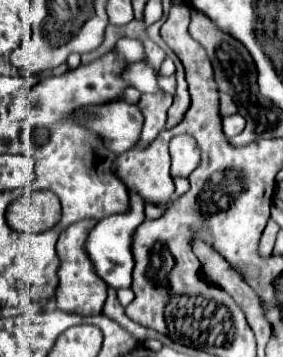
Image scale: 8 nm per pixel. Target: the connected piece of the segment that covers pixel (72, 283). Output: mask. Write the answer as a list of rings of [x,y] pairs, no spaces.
[[[93,219],[77,221],[59,233],[57,253],[61,259],[61,267],[59,267],[59,287],[55,293],[55,301],[57,301],[55,307],[61,311],[93,315],[93,313],[101,313],[101,307],[105,303],[107,283],[101,281],[99,275],[95,275],[93,263],[91,263],[89,255],[85,255],[85,239],[87,239],[93,223],[95,223]]]

